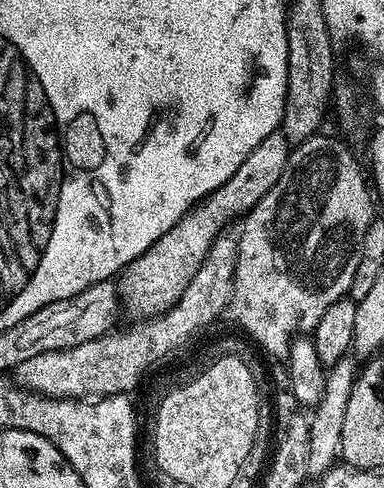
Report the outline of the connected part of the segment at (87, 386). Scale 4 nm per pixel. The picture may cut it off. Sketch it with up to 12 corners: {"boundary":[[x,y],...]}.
{"boundary":[[222,232],[166,314],[31,356],[48,398],[128,395],[228,311],[238,239]]}

